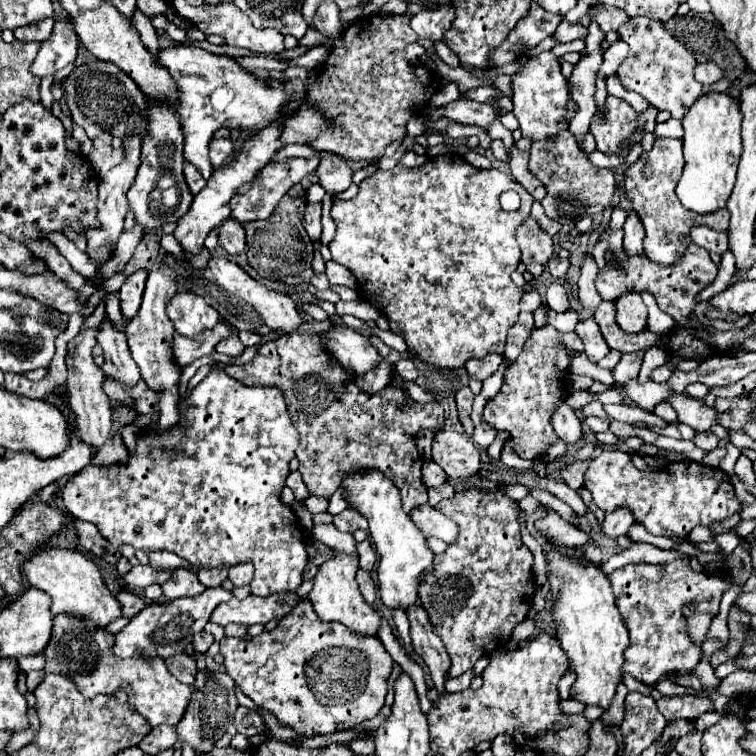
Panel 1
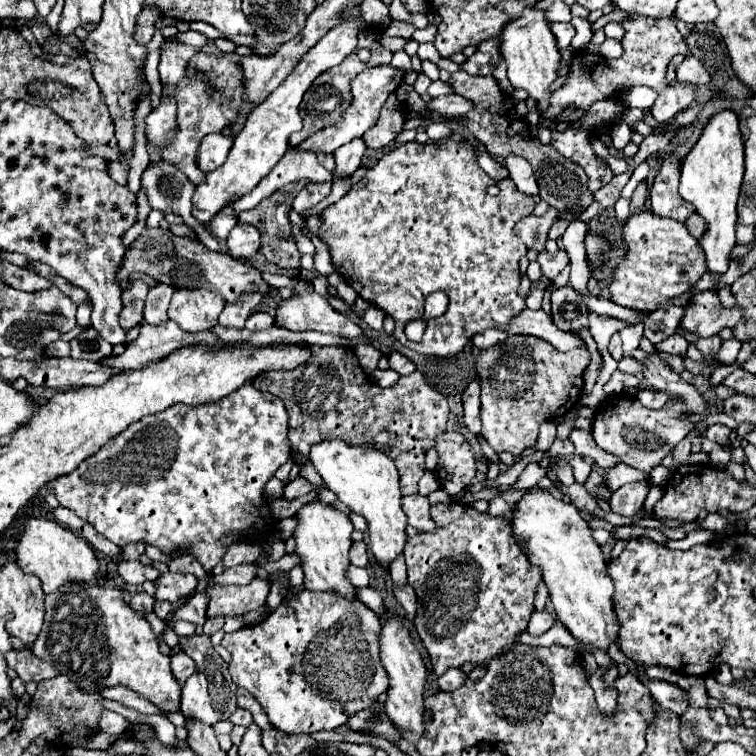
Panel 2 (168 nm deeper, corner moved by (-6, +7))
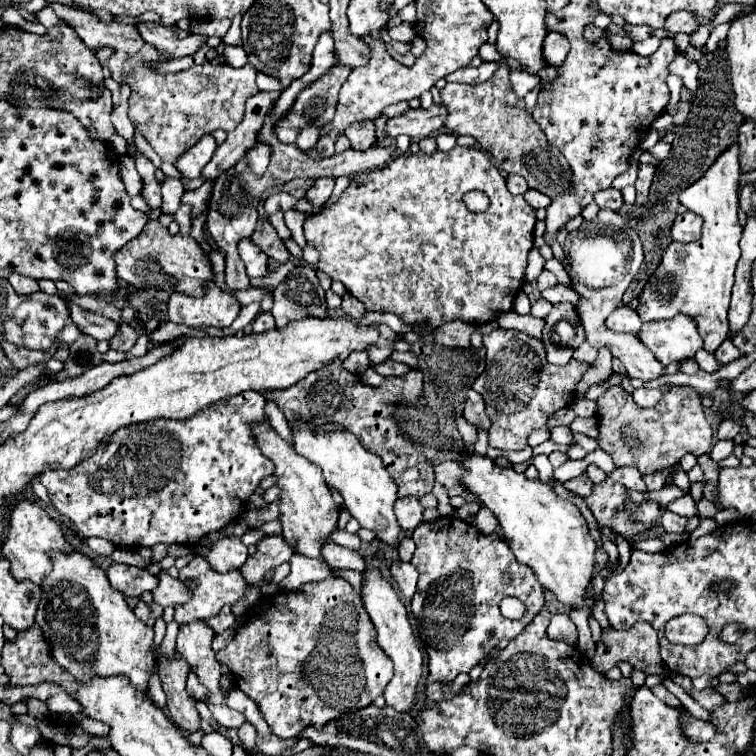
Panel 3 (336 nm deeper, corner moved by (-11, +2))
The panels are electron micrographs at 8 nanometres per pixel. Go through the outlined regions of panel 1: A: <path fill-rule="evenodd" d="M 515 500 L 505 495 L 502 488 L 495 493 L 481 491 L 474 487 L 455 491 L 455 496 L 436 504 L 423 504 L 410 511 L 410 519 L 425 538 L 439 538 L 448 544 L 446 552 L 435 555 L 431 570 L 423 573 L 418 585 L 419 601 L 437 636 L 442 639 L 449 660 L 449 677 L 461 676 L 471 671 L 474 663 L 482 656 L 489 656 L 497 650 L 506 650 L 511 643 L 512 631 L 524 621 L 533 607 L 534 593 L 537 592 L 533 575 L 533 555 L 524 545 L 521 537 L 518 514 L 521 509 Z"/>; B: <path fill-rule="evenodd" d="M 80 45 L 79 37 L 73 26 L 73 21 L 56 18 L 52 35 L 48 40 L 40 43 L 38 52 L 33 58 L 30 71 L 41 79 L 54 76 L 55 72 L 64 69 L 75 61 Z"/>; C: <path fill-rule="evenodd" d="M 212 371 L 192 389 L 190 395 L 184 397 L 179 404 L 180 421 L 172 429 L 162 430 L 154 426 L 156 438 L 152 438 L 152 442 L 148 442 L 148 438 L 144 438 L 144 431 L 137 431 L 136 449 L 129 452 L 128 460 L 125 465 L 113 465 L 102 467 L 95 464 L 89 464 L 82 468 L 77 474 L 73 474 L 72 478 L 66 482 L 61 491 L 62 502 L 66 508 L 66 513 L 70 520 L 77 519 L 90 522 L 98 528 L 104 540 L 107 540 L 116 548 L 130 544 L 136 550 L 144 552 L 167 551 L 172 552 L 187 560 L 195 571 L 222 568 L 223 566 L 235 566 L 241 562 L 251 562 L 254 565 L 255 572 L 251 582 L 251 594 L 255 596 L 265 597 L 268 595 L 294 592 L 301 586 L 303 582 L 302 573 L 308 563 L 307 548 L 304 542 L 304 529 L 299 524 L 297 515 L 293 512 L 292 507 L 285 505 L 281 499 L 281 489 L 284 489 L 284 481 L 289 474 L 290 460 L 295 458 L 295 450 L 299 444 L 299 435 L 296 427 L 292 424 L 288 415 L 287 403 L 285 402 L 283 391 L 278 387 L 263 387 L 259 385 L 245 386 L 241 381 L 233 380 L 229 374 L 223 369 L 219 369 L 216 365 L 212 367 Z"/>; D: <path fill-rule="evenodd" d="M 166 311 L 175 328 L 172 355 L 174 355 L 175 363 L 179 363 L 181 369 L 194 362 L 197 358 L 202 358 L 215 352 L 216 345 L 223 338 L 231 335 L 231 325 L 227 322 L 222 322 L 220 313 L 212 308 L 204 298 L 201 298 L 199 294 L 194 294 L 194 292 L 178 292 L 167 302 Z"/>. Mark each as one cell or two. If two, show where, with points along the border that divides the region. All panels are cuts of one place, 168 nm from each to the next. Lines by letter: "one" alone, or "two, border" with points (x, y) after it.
A: two, border (432, 507), (447, 515), (457, 525), (457, 535), (451, 545)
B: one
C: one
D: two, border (221, 322), (211, 328), (200, 331), (194, 336), (185, 336), (179, 332), (175, 333)

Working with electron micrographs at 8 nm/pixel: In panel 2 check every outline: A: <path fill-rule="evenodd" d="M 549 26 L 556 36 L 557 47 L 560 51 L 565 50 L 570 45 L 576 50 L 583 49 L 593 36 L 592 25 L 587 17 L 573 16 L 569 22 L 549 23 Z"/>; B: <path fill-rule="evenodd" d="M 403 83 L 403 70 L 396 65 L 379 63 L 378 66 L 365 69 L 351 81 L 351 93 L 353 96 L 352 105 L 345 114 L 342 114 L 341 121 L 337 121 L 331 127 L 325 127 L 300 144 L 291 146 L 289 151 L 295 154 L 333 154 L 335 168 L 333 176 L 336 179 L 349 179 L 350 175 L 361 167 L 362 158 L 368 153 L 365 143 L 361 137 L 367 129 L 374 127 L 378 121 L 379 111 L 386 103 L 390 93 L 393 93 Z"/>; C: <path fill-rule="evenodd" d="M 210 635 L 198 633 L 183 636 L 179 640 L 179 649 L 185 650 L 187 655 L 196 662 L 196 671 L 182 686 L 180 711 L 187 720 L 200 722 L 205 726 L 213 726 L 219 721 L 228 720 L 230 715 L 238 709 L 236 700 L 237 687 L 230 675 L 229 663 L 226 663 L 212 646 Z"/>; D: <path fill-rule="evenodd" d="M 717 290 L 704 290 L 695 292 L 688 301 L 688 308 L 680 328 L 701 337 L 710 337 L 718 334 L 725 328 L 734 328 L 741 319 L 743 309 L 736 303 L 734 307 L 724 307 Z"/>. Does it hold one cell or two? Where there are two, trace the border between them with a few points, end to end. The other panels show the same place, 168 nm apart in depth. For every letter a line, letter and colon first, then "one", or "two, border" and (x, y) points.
A: two, border (569, 21), (575, 30), (569, 41), (571, 44)
B: two, border (360, 138), (357, 137), (342, 144), (332, 153)
C: one
D: one

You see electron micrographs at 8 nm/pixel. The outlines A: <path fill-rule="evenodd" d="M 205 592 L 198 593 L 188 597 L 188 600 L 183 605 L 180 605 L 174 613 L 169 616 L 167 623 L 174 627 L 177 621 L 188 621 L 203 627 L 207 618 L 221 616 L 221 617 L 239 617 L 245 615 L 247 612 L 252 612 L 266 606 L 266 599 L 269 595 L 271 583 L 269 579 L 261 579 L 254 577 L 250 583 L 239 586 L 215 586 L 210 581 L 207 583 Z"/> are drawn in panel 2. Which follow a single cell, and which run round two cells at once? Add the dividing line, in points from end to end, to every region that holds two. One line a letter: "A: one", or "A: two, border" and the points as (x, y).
A: two, border (205, 592), (209, 598), (205, 611), (207, 617)

